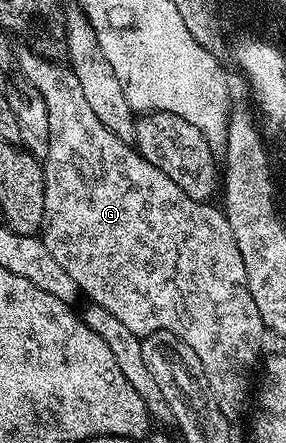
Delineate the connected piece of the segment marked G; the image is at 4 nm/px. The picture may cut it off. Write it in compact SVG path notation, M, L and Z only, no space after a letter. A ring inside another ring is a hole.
M31 51L26 57L26 71L32 75L32 84L35 94L40 95L45 102L46 113L49 119L49 137L46 140L46 150L42 160L44 165L44 188L46 189L46 205L44 206L44 222L42 224L42 238L46 249L50 249L54 261L74 277L77 288L81 292L88 294L87 298L93 303L102 305L102 309L114 313L122 325L127 325L135 335L146 336L155 331L169 331L177 335L202 361L202 369L206 380L206 391L209 396L212 395L219 404L218 410L225 417L233 417L240 411L240 406L244 402L249 402L250 396L254 391L254 376L258 371L258 364L262 359L264 347L264 335L266 328L262 317L258 317L258 305L254 305L254 297L250 297L250 289L246 281L246 265L242 265L242 253L238 253L238 241L234 241L234 232L230 230L230 221L226 221L223 210L219 206L215 207L215 202L186 197L162 169L150 165L140 156L139 151L131 142L119 139L98 117L94 117L94 109L90 109L90 104L86 101L85 95L82 94L82 85L78 85L78 77L74 77L72 68L60 61L44 59Z

